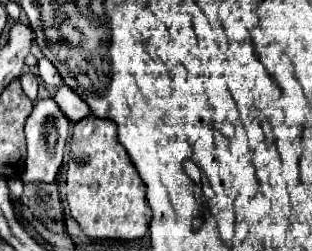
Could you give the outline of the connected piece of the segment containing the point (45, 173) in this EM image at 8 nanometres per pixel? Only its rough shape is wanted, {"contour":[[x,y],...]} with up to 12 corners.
{"contour":[[56,101],[34,105],[26,121],[22,179],[56,179],[70,121]]}

